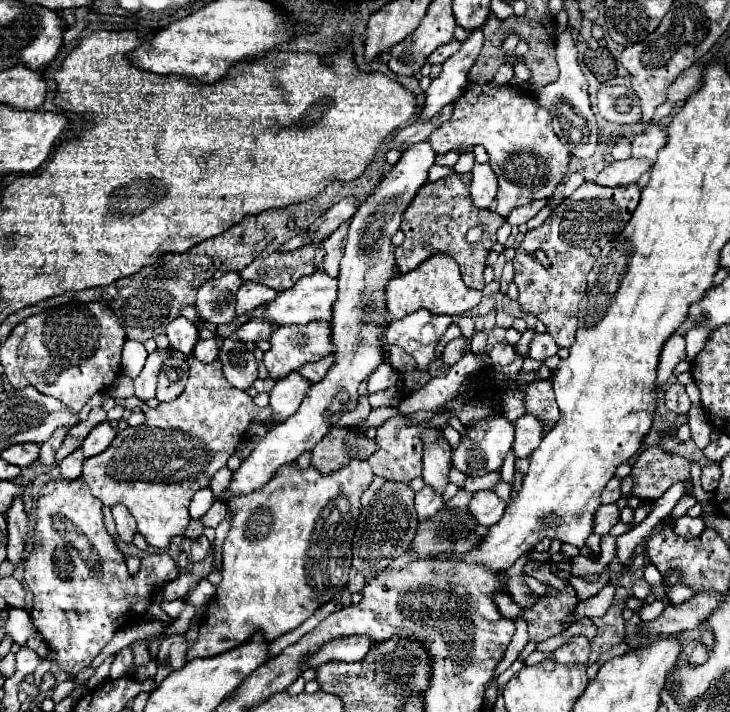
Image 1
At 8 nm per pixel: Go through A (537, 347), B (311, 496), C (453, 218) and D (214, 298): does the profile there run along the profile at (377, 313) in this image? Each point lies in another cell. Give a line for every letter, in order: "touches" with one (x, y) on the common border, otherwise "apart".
A: apart
B: touches (262, 485)
C: touches (409, 204)
D: apart

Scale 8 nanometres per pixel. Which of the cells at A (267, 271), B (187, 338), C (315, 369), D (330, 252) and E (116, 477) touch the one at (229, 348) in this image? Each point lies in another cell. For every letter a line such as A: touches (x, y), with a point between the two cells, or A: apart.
A: apart
B: apart
C: apart
D: apart
E: touches (227, 379)

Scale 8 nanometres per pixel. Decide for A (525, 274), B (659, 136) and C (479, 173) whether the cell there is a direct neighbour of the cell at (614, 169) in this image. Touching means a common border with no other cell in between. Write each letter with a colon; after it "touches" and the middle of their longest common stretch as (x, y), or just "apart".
A: touches (614, 186)
B: touches (643, 158)
C: apart

